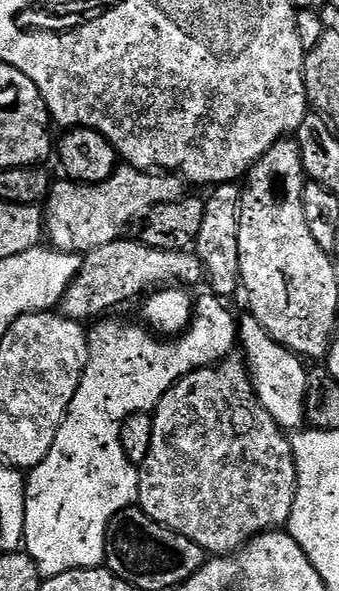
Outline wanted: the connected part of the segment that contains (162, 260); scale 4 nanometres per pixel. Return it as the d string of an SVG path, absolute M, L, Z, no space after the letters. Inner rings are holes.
M120 239L105 243L83 257L83 266L73 279L57 309L70 321L91 323L126 301L138 302L148 295L168 287L192 287L204 280L203 260L198 252L183 250L158 250L141 239ZM139 297L139 298L138 298Z

